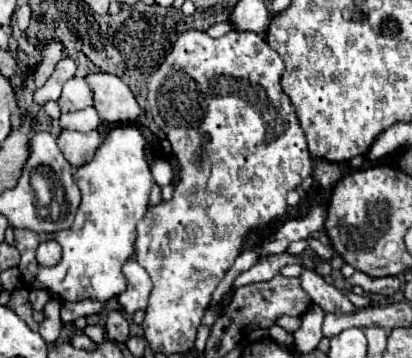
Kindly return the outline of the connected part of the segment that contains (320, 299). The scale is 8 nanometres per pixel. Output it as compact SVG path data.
M304 268L302 276L302 288L306 290L306 294L324 310L324 312L338 312L338 314L354 314L358 312L358 308L332 284L326 284L322 276L318 276L316 272Z

